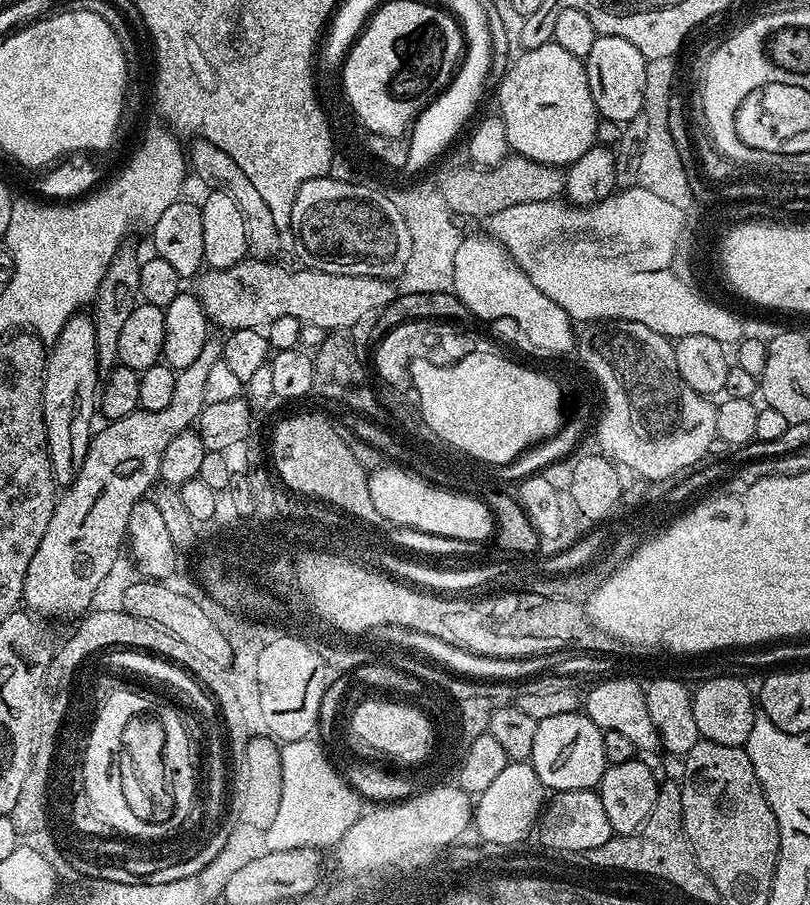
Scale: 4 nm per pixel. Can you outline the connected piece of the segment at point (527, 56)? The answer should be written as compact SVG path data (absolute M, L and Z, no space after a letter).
M551 42L537 48L529 48L519 54L520 57L517 55L509 63L508 72L502 78L498 89L498 115L506 126L508 147L515 155L524 156L534 162L555 166L573 164L597 143L599 119L594 98L590 94L590 82L584 69L584 60Z

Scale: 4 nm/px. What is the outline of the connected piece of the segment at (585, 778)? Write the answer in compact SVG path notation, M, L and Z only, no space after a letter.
M580 710L554 714L554 718L542 718L536 725L530 763L545 789L553 793L595 789L608 764L604 753L604 732Z

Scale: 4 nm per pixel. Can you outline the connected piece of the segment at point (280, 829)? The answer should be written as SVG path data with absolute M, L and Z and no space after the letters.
M315 739L290 740L280 748L281 756L281 776L282 776L282 796L279 803L278 814L275 815L274 822L268 829L263 831L263 847L269 852L278 850L298 850L299 848L323 849L322 846L335 846L358 822L362 811L362 796L351 787L348 781L339 772L332 769L332 764L328 761L329 753Z

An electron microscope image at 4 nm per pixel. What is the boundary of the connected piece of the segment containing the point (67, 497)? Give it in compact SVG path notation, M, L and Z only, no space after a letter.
M209 338L196 361L177 371L174 398L170 398L170 406L166 410L137 410L126 418L105 423L105 428L93 435L78 474L57 499L50 526L46 526L46 534L42 534L42 542L38 542L34 558L30 558L30 570L26 570L26 582L23 584L23 603L29 609L41 611L44 615L67 613L71 618L80 618L93 607L92 599L95 598L100 583L104 584L110 574L116 545L126 541L130 510L133 510L135 503L145 499L151 493L152 485L157 483L166 446L170 446L170 442L174 442L178 434L189 431L199 421L200 411L205 405L206 374L210 374L212 367L221 359L221 341Z

